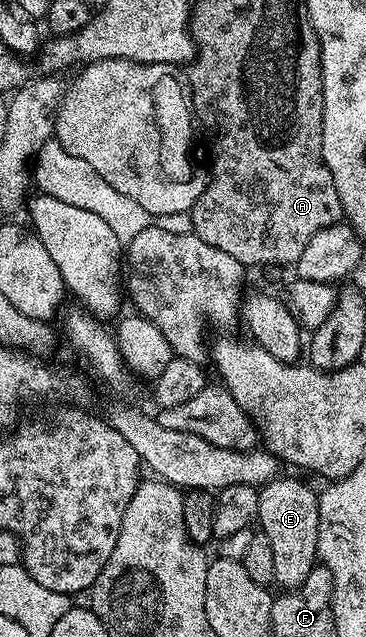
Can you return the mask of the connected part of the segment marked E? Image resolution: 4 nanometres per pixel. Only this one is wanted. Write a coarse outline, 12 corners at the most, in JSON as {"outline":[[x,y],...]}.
{"outline":[[301,479],[258,490],[275,583],[318,566],[319,495]]}

